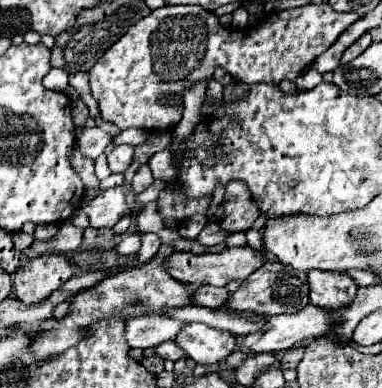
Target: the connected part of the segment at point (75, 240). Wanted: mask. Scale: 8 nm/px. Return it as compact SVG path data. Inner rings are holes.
M71 220L63 222L57 236L51 242L39 242L35 240L31 244L31 250L39 256L39 254L49 254L49 252L73 252L81 246L81 238L83 238L83 230L77 228Z

